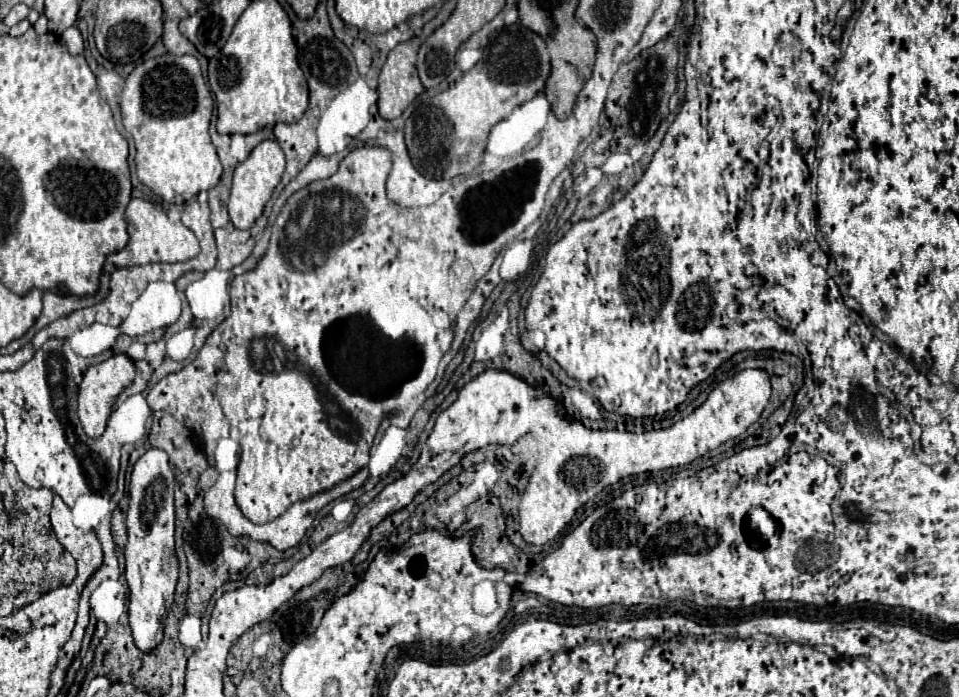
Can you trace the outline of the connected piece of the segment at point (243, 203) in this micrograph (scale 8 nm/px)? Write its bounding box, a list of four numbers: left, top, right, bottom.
[227,140,285,230]

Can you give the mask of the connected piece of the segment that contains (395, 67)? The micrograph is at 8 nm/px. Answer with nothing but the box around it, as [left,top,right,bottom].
[379,42,425,120]

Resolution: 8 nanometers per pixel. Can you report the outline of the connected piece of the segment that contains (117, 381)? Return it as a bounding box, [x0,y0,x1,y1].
[79,354,135,438]

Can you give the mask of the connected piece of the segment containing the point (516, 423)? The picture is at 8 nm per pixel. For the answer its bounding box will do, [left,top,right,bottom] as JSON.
[391,370,771,546]

